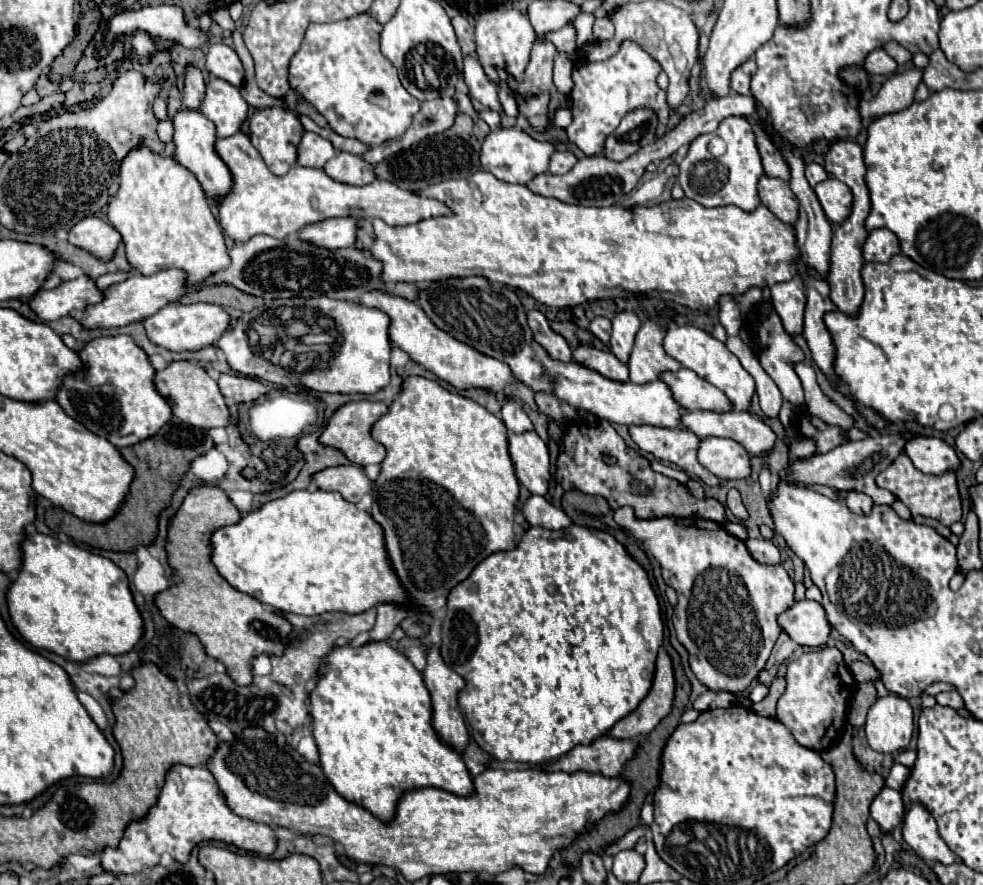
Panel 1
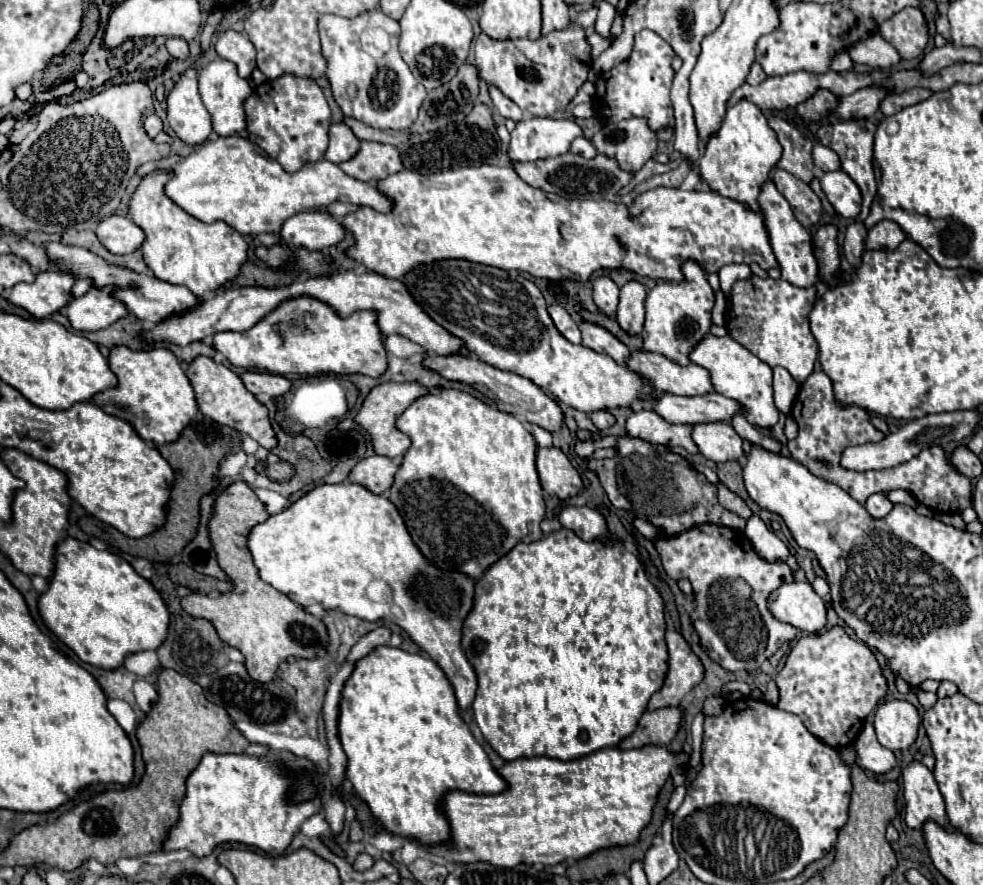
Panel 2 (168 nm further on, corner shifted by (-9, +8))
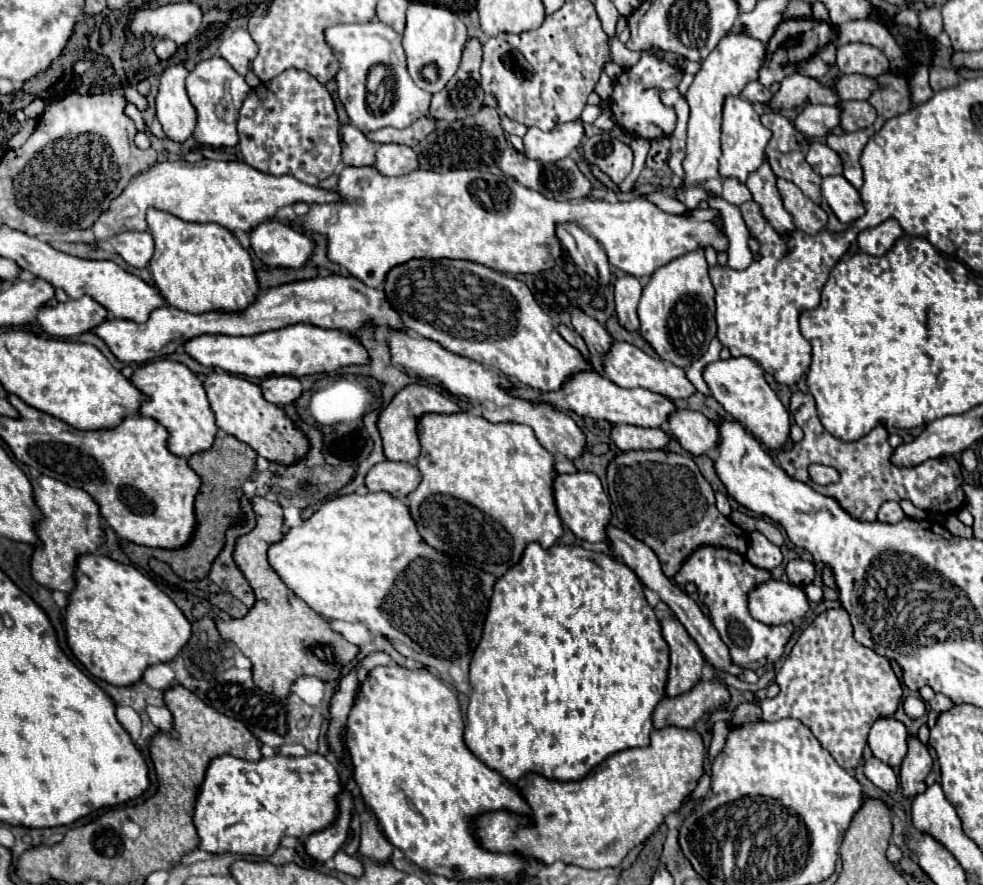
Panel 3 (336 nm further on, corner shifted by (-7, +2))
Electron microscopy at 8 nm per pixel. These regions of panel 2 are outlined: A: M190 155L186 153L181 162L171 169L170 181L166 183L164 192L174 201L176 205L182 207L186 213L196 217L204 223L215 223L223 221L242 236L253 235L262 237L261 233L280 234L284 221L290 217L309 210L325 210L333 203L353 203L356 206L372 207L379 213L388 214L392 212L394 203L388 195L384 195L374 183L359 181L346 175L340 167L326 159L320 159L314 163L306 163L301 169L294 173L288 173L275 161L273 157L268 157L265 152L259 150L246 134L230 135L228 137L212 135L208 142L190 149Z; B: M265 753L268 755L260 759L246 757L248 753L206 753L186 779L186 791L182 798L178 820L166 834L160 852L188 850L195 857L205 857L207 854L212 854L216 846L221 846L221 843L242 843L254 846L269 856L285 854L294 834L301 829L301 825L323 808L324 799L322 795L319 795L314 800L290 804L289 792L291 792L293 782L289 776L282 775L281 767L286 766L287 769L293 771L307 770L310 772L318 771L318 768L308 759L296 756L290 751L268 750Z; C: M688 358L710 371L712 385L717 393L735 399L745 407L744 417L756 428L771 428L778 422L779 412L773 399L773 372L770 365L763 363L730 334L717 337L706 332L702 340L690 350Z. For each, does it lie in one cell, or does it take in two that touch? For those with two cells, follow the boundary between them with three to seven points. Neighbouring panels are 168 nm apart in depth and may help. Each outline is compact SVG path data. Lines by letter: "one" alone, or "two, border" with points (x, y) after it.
A: one
B: one
C: one

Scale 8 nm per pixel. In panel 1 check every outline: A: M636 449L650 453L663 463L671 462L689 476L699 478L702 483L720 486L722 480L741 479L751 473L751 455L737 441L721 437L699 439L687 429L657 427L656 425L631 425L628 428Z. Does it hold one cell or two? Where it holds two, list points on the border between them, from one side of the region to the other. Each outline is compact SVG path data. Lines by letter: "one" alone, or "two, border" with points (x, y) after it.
A: two, border (700, 439), (696, 446), (696, 458), (721, 480)

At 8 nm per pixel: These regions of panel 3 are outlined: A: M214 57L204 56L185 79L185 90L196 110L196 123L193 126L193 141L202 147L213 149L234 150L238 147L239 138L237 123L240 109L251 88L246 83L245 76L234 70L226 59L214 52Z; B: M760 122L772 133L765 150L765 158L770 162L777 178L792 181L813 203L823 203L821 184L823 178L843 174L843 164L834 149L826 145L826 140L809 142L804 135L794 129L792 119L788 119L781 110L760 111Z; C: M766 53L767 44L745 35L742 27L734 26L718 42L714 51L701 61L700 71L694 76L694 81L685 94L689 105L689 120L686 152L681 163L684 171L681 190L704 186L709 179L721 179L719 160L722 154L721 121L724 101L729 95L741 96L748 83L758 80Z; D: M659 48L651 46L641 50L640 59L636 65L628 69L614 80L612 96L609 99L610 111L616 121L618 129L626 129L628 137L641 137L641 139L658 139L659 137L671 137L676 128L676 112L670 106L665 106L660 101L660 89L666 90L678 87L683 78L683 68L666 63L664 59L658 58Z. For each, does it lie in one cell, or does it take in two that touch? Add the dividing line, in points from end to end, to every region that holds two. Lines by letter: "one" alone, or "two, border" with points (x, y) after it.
A: one
B: two, border (809, 142), (805, 160), (814, 171), (823, 177)
C: one
D: one

